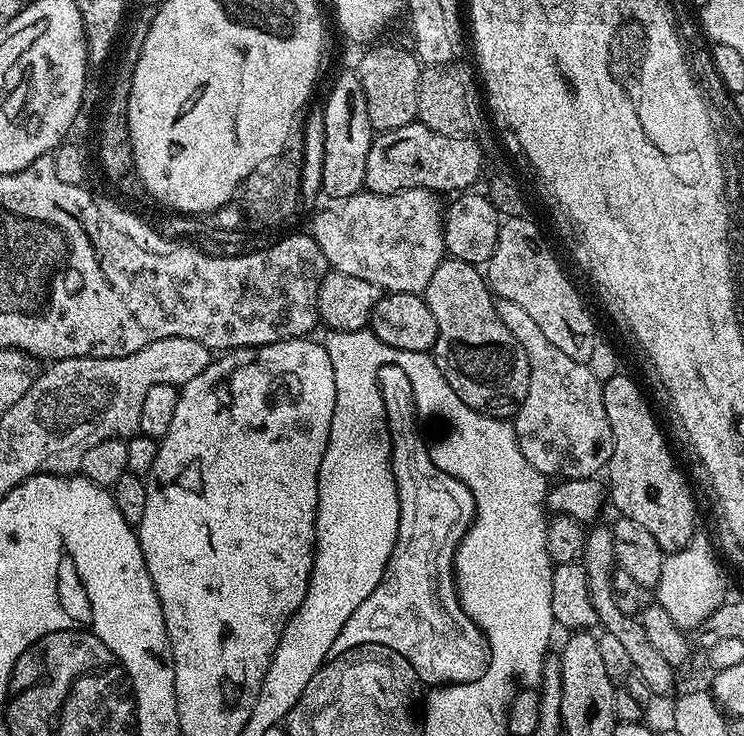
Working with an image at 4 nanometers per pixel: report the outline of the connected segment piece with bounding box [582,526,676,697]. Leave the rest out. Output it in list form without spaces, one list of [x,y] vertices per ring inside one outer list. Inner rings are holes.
[[[611,527],[596,528],[593,532],[591,529],[585,535],[582,563],[586,570],[586,578],[594,602],[594,614],[599,627],[604,632],[614,634],[614,638],[620,639],[621,645],[626,646],[626,654],[630,654],[633,669],[638,673],[639,679],[645,680],[650,686],[652,693],[657,697],[666,695],[676,684],[675,678],[672,677],[673,665],[668,664],[666,658],[662,658],[662,654],[658,654],[658,650],[654,650],[654,646],[650,646],[650,638],[646,638],[643,623],[635,615],[628,615],[619,611],[617,604],[614,603],[614,597],[611,593],[611,580],[612,573],[616,571],[618,565],[614,554],[614,538],[612,537]]]

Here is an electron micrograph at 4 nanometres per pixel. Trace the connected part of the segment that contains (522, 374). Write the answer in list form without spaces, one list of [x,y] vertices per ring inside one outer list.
[[[445,258],[422,295],[438,322],[438,338],[430,355],[440,376],[446,378],[448,391],[487,416],[515,417],[530,386],[530,366],[526,350],[498,318],[485,273],[475,264]]]

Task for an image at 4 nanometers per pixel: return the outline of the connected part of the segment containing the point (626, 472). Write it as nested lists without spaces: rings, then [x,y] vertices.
[[[617,374],[603,385],[602,406],[606,406],[606,418],[614,434],[614,450],[606,469],[611,503],[616,503],[620,516],[641,524],[665,554],[682,550],[697,531],[692,488],[672,457],[668,440],[643,390],[624,374]]]

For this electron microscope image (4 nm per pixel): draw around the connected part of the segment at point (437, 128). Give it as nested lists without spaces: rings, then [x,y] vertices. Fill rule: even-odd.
[[[460,62],[429,64],[421,67],[416,111],[416,120],[419,123],[425,124],[427,128],[438,134],[447,136],[472,136],[475,133],[475,128],[480,124],[482,96],[478,91],[477,77],[473,69],[469,68],[463,68]]]

